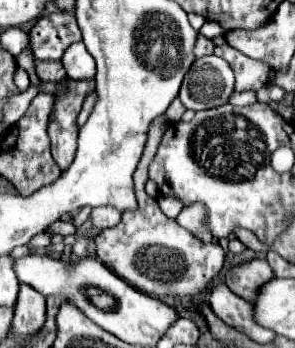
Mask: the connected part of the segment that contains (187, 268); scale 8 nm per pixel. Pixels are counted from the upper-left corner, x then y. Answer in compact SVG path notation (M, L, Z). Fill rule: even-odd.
M165 115L155 117L155 121L149 127L149 137L143 157L139 161L137 171L133 173L137 211L123 213L121 221L115 227L103 229L95 237L95 255L121 279L125 279L127 283L131 283L139 291L145 291L151 297L161 297L161 295L187 297L187 295L197 295L221 271L225 261L225 251L217 241L203 243L193 233L183 229L175 219L167 219L159 209L157 201L145 193L147 165L151 163L157 151L165 127L167 127L167 117Z

